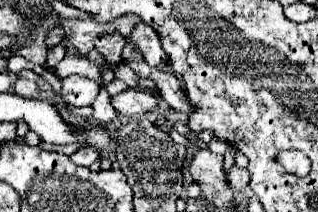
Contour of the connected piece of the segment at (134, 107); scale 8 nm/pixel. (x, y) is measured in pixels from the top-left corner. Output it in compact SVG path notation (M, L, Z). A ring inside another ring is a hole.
M128 88L128 90L112 96L110 98L110 104L114 106L114 110L120 116L136 118L136 116L142 116L142 114L154 112L156 110L156 104L158 104L158 96L152 94L152 92Z

